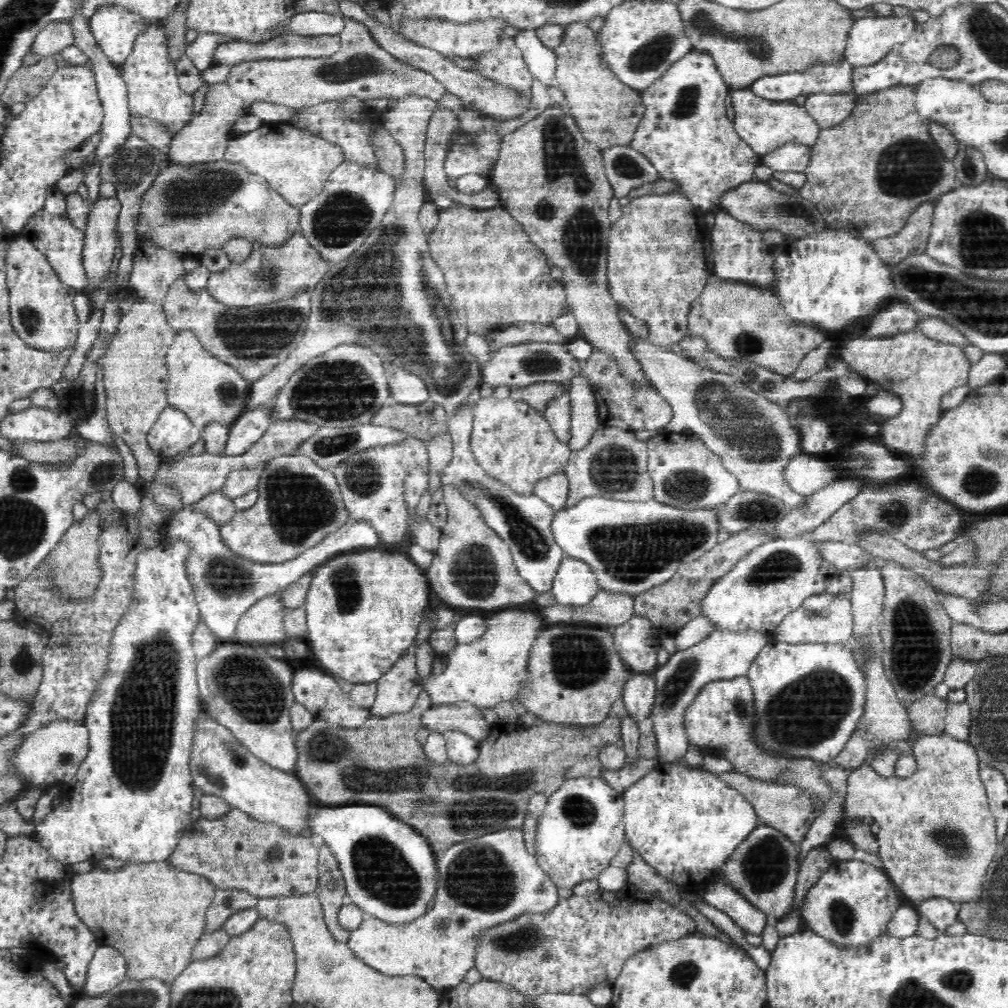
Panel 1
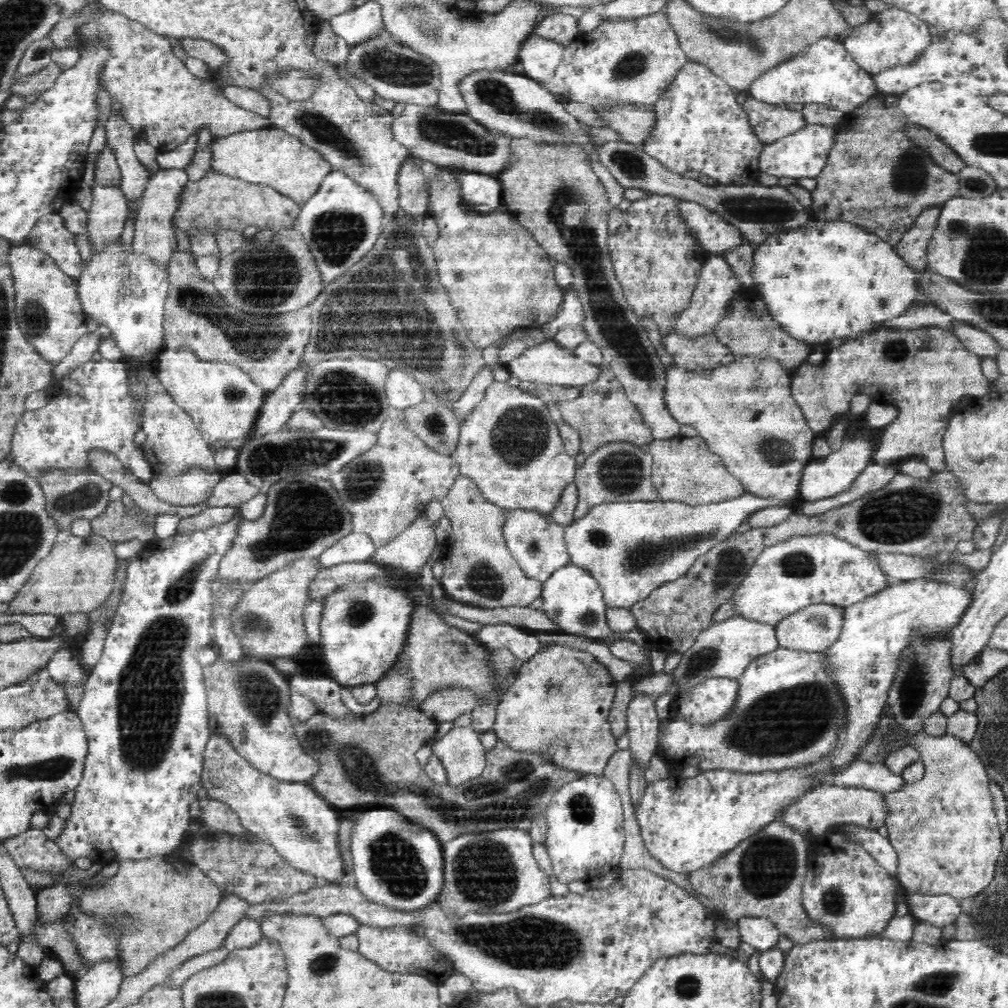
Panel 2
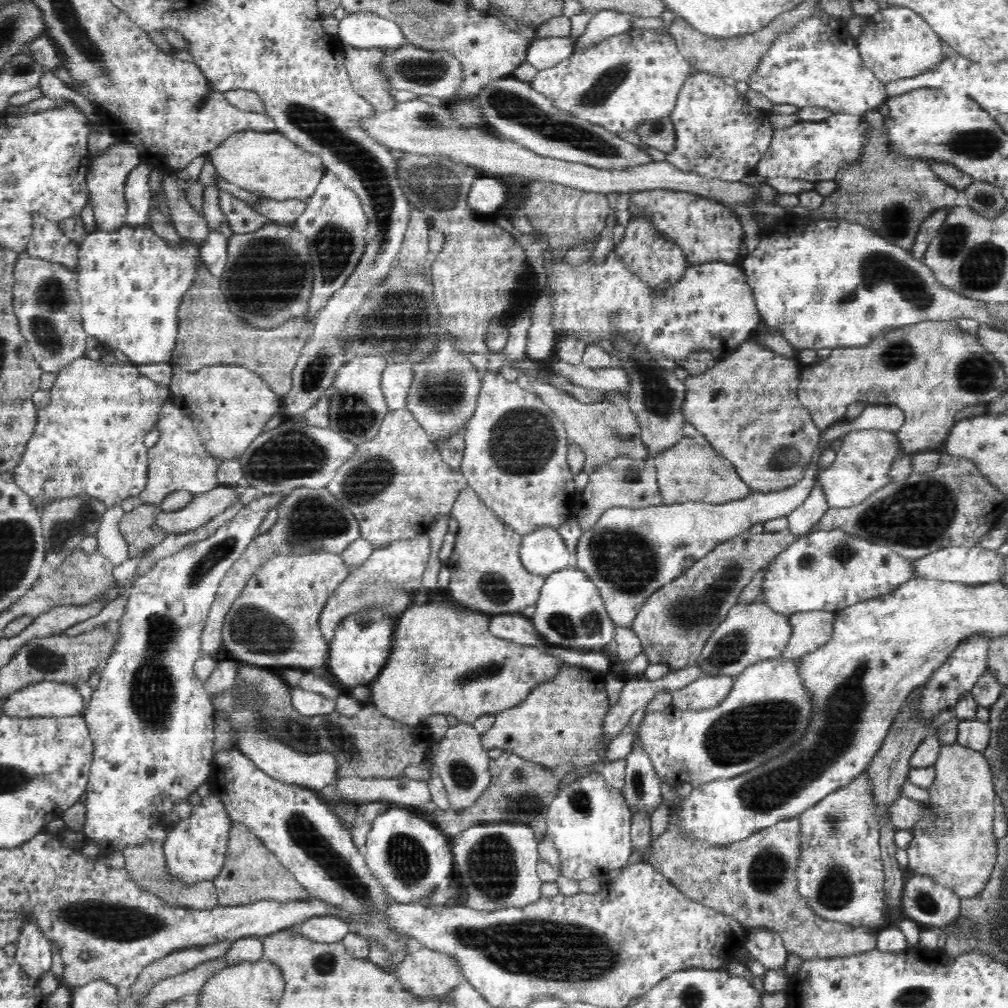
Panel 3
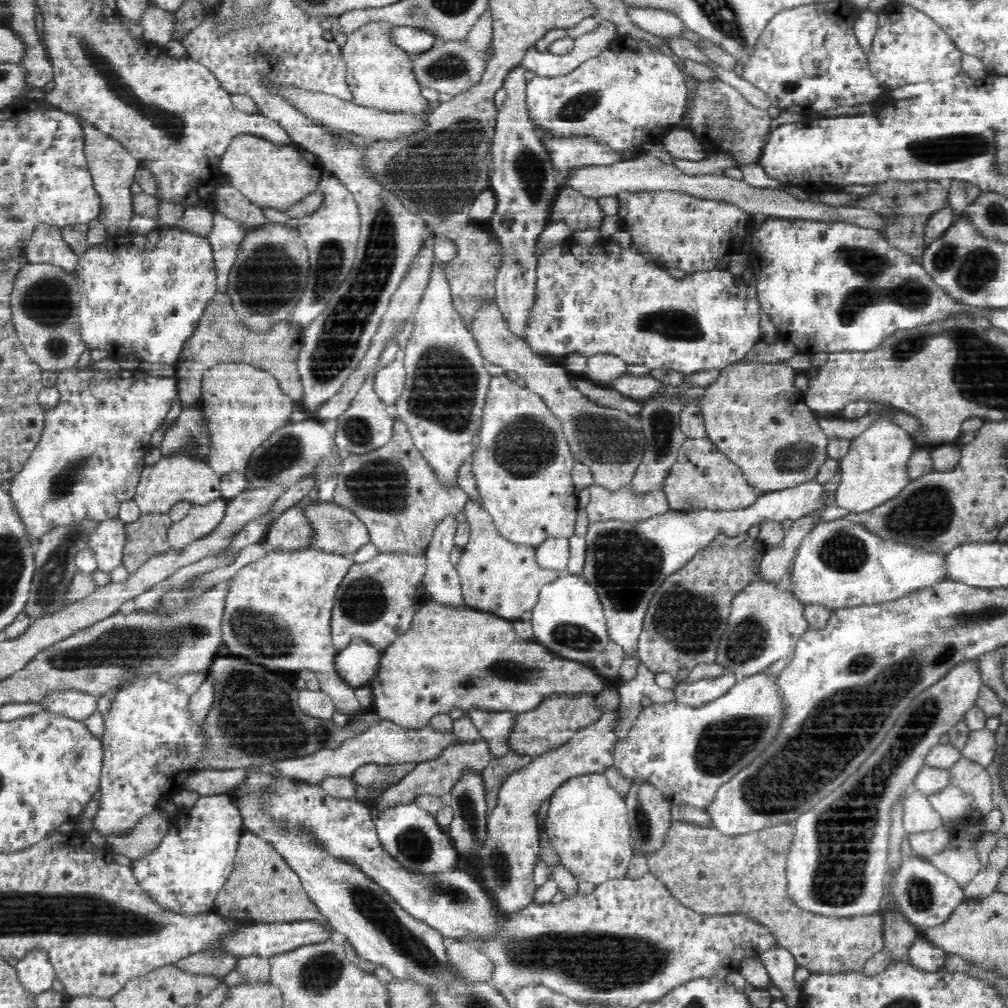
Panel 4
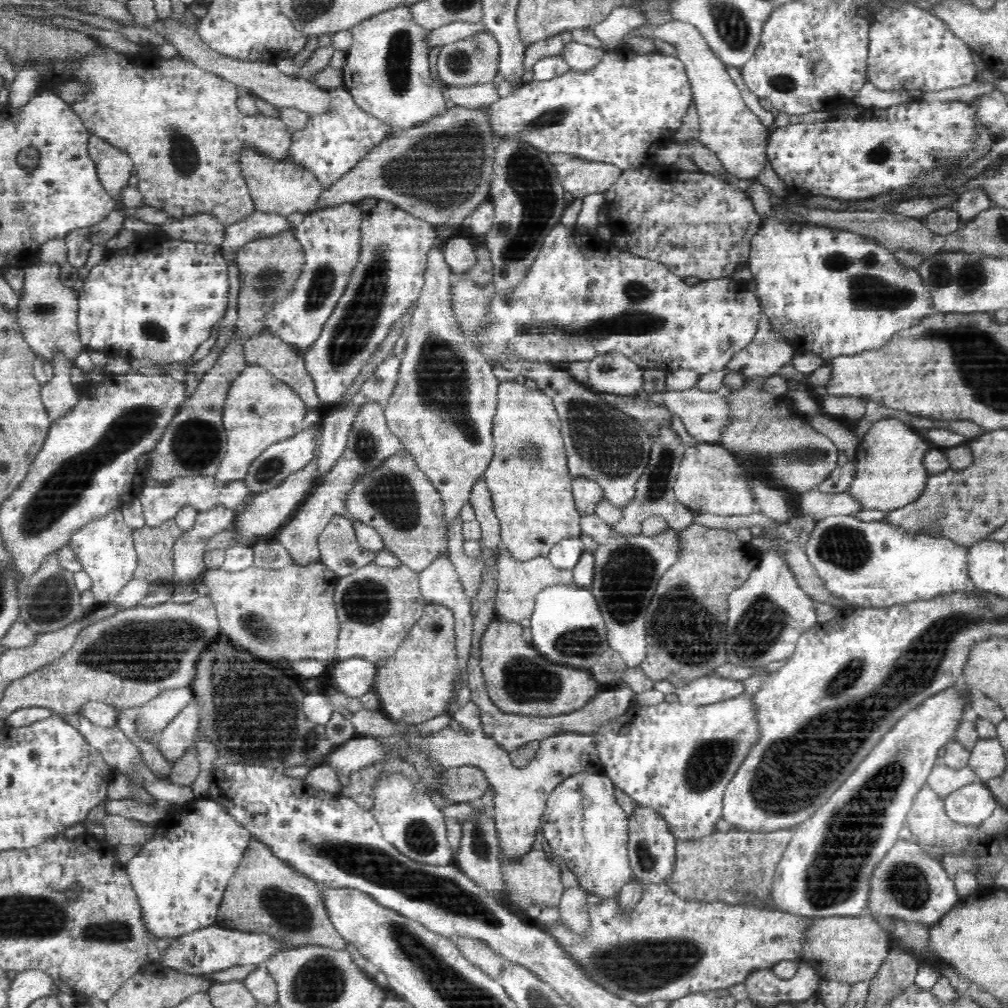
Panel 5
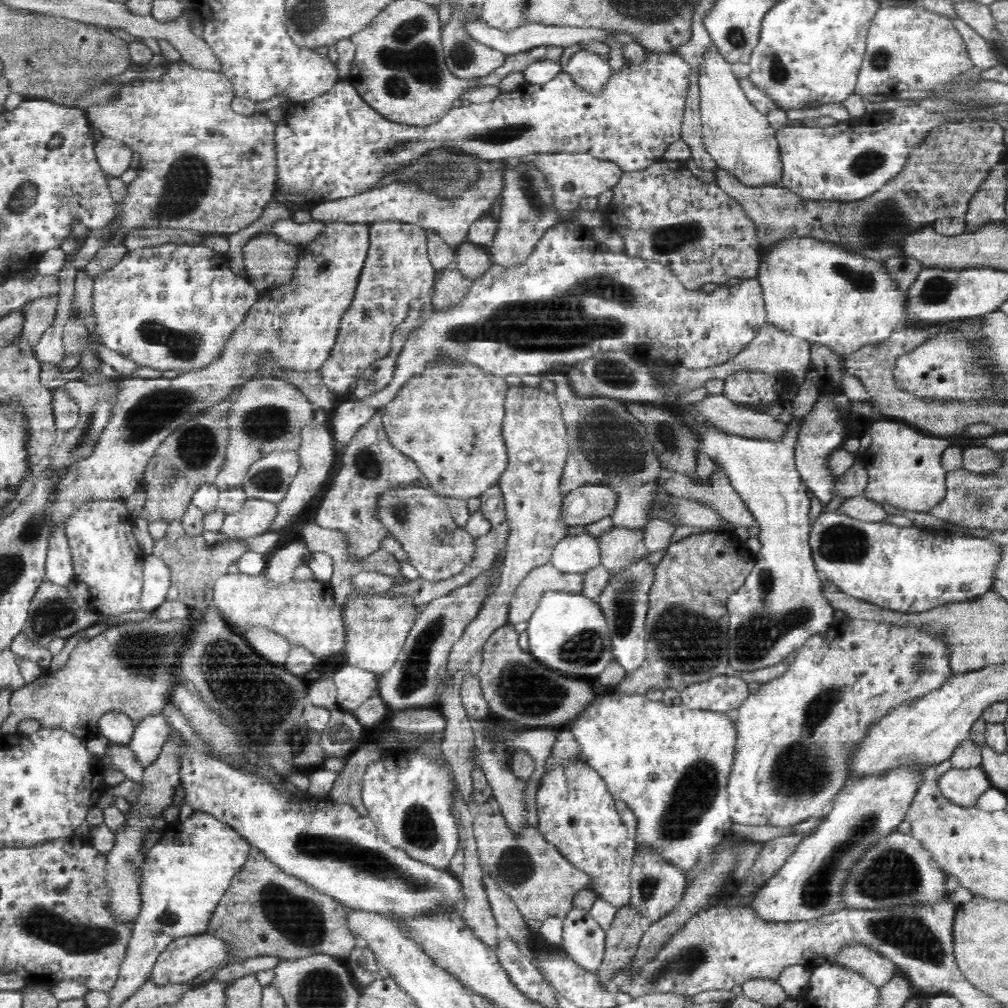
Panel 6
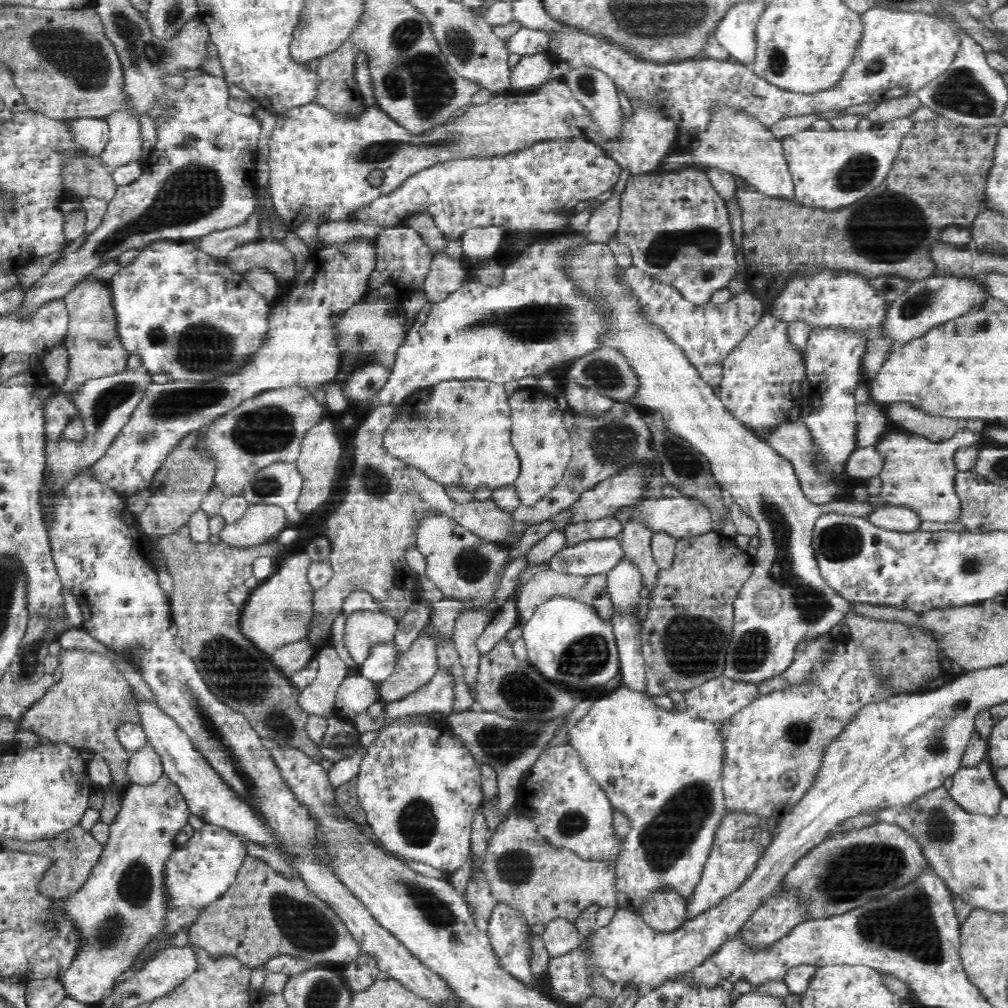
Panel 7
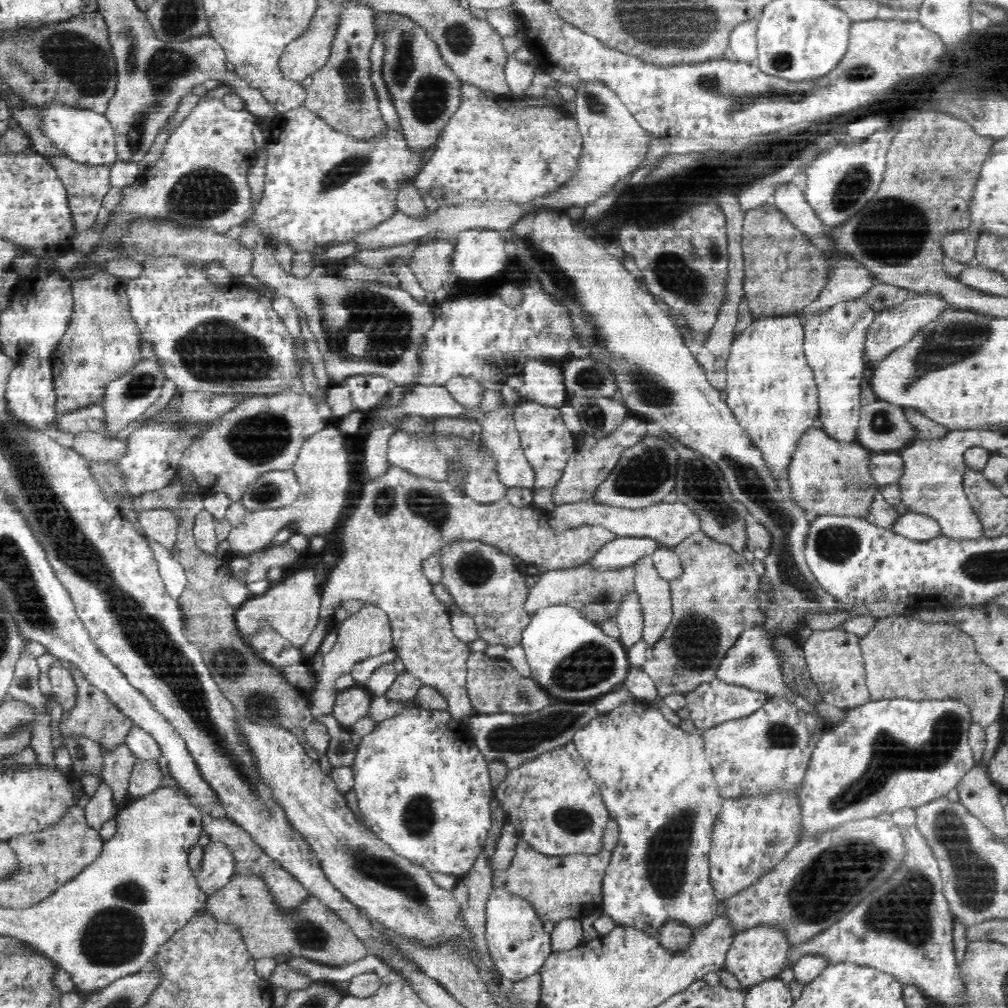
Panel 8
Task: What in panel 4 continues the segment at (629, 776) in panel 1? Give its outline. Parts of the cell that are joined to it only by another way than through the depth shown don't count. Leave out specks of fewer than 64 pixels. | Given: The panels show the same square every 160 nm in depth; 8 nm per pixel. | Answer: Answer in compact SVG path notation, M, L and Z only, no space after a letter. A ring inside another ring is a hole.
M552 697L544 701L536 710L527 713L518 713L518 722L511 736L512 751L528 754L534 758L542 755L556 744L566 742L574 732L598 720L598 709L594 707L592 697ZM479 739L476 743L464 743L464 746L450 748L444 756L437 758L435 761L419 764L407 774L396 786L390 787L374 805L375 810L380 810L384 806L392 804L404 804L404 802L414 801L418 797L443 797L450 795L456 785L459 785L466 777L478 775L482 778L482 772L486 770L488 762L491 761L492 755L487 748L484 740Z

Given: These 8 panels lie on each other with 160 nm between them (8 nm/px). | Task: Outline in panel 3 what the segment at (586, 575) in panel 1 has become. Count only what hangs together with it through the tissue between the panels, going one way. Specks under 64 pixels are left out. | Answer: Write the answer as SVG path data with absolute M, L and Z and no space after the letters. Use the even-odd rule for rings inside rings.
M575 565L549 574L540 590L537 600L536 612L530 619L535 626L536 634L542 638L544 644L564 651L576 651L580 653L603 653L604 646L615 638L616 627L605 610L598 587Z

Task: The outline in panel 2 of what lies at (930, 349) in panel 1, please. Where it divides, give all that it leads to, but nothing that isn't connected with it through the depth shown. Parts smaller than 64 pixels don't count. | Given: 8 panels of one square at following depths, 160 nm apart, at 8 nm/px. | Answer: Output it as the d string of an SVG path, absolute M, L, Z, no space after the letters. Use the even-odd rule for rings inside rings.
M918 326L912 330L909 328L908 330L880 328L868 335L834 346L819 365L807 362L799 365L796 372L792 374L791 391L807 418L808 426L815 433L823 434L834 422L834 416L840 418L844 415L849 410L852 396L856 396L856 394L866 394L872 398L874 403L891 404L897 408L898 416L890 426L883 430L878 450L875 452L875 463L868 468L868 472L864 472L864 476L860 476L856 480L854 490L846 492L844 496L832 498L832 500L812 503L803 501L797 507L796 514L815 516L876 490L881 490L901 472L899 463L907 458L923 459L930 465L933 472L942 469L945 464L943 438L951 421L954 404L966 401L966 397L969 401L992 392L992 385L983 375L982 363L983 357L968 350L955 332L938 326Z

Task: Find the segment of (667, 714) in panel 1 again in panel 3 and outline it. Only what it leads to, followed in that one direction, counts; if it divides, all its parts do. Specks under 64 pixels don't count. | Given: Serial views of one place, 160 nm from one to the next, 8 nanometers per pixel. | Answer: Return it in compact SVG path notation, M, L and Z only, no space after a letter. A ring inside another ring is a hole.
M764 596L747 600L746 603L738 602L709 638L698 663L708 675L735 678L755 664L780 659L793 635L791 620L792 615L774 611Z

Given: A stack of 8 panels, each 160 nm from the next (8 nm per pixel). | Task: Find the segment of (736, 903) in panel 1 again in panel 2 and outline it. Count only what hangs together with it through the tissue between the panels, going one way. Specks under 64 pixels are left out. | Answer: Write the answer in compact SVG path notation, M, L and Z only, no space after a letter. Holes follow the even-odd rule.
M760 918L740 919L736 924L741 942L751 944L761 954L776 950L780 933L772 922Z

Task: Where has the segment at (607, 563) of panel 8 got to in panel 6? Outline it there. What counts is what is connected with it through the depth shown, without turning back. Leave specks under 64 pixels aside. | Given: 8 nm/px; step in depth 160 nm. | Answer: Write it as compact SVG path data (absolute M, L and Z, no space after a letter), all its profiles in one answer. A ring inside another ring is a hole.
M586 533L565 537L553 549L551 565L561 573L586 574L603 564L598 537Z

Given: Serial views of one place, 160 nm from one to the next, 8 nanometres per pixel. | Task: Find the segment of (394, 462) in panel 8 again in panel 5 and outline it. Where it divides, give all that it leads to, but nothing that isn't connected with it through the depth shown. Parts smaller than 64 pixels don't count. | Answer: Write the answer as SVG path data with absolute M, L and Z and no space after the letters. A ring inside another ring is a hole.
M436 240L427 254L427 270L424 288L412 308L410 325L407 327L407 345L401 357L400 370L392 394L383 405L387 427L392 435L405 446L416 467L428 478L439 492L446 505L449 524L459 517L464 504L472 496L472 488L484 480L492 464L495 451L494 417L498 408L500 380L496 379L492 367L484 357L474 350L470 338L460 330L458 321L452 315L450 306L450 276L453 271L447 263L443 243Z

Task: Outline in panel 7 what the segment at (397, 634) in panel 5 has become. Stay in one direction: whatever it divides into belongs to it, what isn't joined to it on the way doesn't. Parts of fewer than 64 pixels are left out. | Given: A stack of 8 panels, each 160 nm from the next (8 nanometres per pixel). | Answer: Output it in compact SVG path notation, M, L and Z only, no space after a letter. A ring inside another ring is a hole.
M393 643L378 645L362 662L358 673L378 685L391 675L396 666L396 649Z

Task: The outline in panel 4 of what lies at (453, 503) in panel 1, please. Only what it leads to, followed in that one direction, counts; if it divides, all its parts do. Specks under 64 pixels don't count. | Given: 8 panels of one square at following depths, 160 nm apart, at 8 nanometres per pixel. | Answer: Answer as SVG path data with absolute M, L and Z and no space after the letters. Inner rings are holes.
M470 502L465 508L472 538L455 565L466 605L473 611L491 613L508 621L520 620L524 612L531 612L536 607L541 588L558 580L566 572L542 568L538 564L536 549L517 548L506 541L485 509Z

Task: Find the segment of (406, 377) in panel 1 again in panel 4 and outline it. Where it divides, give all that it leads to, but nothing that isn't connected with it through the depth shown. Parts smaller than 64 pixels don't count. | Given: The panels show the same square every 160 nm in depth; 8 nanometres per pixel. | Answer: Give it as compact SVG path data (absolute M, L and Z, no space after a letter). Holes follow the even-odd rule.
M403 351L397 354L397 357L387 365L383 365L374 374L372 389L376 396L385 405L392 405L398 400L398 396L403 390L405 384L405 366L403 361Z

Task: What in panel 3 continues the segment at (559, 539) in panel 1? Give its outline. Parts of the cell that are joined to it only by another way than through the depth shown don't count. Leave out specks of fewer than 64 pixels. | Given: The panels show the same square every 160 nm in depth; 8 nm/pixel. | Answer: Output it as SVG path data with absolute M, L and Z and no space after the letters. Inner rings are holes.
M866 405L861 414L853 419L842 419L823 429L823 433L814 456L808 464L808 469L802 480L796 482L792 487L780 491L772 491L765 493L752 493L744 500L736 500L728 504L720 504L718 506L707 504L704 502L696 502L688 504L663 505L654 508L644 508L644 510L625 510L624 508L614 508L610 512L606 512L602 518L580 538L578 544L578 553L575 554L576 560L574 565L598 587L606 613L614 623L616 630L630 630L634 622L637 620L640 610L646 604L649 595L654 594L656 590L672 582L677 576L680 576L685 570L688 570L698 560L706 554L710 553L718 544L739 536L742 532L749 531L754 524L764 524L769 520L787 518L794 513L802 504L808 500L808 496L812 494L814 486L819 476L817 463L821 454L830 449L830 444L834 440L842 440L851 432L859 430L870 430L877 428L878 430L890 430L897 432L905 423L905 412L896 406L878 406Z

